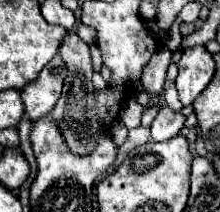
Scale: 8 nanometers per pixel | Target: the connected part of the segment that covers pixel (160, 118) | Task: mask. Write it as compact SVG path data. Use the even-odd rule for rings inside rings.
M165 105L165 107L161 107L161 111L157 113L157 117L151 123L151 137L153 137L153 141L167 141L167 139L179 135L183 125L185 125L183 113L173 111Z

